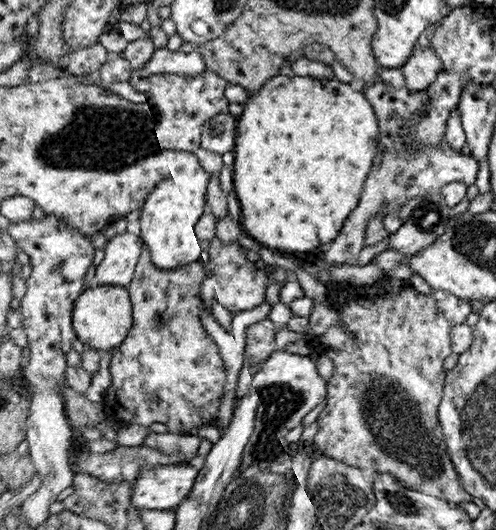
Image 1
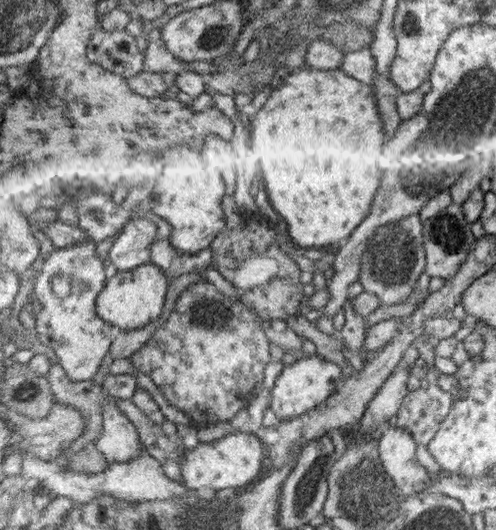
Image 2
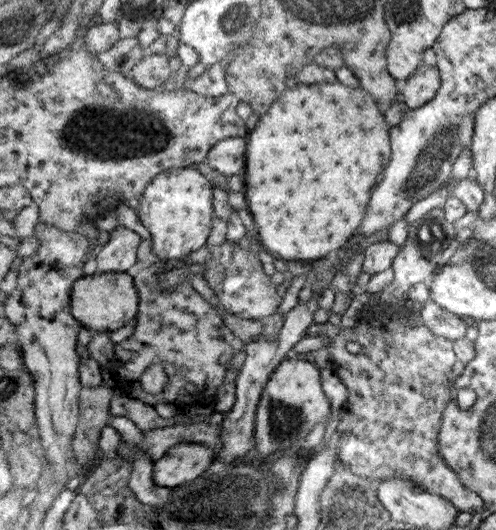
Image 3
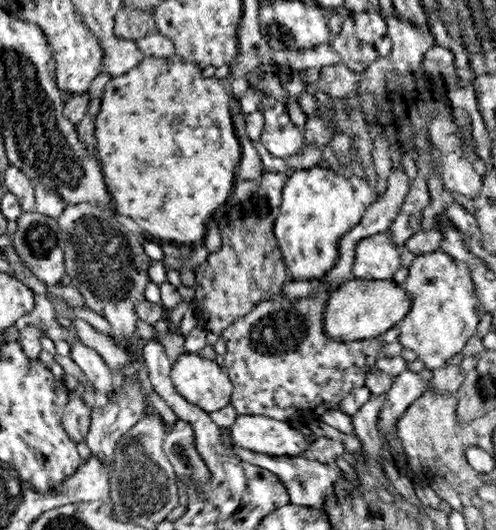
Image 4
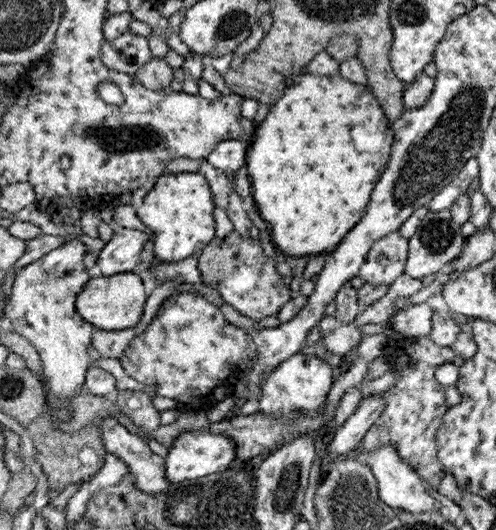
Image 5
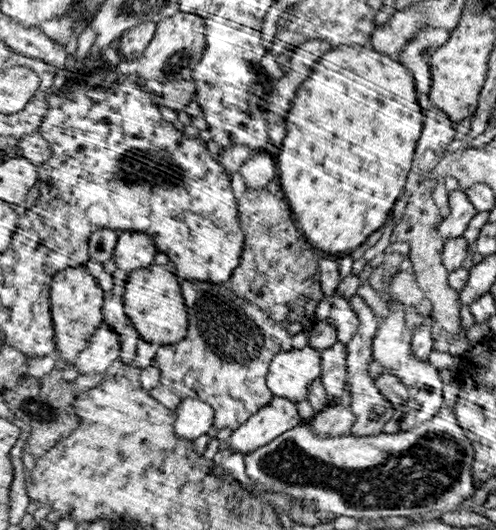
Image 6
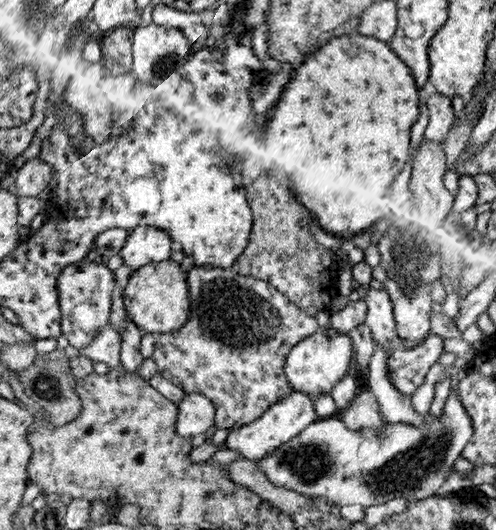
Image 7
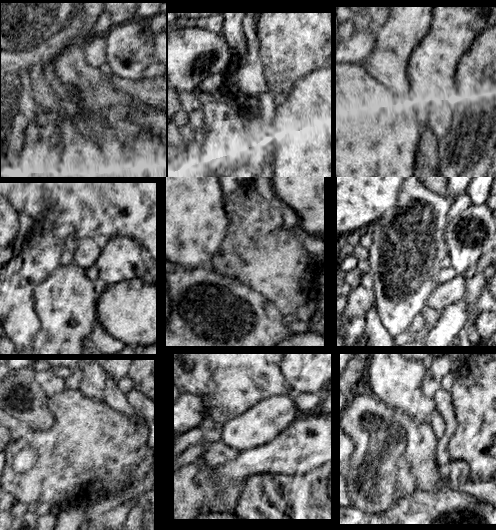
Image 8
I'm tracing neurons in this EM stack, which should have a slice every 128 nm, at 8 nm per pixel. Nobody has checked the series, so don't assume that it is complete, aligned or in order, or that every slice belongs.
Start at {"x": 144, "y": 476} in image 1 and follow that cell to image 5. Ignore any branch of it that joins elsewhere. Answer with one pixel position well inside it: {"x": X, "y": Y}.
{"x": 194, "y": 455}

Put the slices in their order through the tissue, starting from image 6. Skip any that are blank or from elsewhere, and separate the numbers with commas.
6, 7, 8, 4, 2, 5, 3, 1

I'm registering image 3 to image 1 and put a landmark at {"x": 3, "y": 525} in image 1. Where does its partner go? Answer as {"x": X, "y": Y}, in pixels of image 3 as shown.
{"x": 11, "y": 513}

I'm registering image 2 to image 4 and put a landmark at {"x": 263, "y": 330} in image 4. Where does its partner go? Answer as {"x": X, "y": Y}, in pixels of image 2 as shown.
{"x": 233, "y": 311}

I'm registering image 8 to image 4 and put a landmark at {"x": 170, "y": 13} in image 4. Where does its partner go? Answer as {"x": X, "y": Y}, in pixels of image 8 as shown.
{"x": 322, "y": 30}

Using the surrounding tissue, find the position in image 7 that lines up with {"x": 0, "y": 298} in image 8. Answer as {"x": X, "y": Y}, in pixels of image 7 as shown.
{"x": 19, "y": 287}

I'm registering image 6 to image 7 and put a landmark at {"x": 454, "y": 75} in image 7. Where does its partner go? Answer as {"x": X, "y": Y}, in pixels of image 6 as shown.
{"x": 450, "y": 88}

